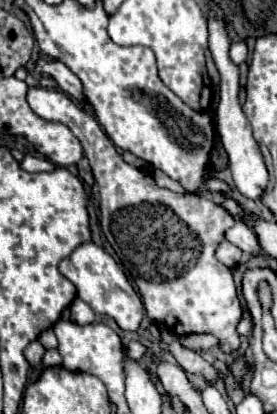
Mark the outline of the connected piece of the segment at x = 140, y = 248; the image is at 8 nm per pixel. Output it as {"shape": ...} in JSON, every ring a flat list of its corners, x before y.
{"shape":[[30,87,28,105,46,121,60,121,80,139,84,155,90,161,100,193,100,225,114,247,124,269,132,275,148,317,164,323,172,333,214,333,224,353,238,349,240,339,236,325,242,307,230,267,216,259,216,247,224,241,224,233,236,223,226,209,196,193,180,195,154,183,148,171,128,165,116,151,94,115,82,111,66,93]]}

